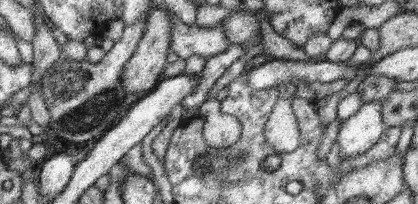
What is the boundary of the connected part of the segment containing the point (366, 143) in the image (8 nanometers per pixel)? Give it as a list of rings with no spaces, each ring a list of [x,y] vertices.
[[[381,102],[363,104],[363,108],[358,110],[356,115],[350,116],[339,128],[337,141],[342,149],[341,158],[364,154],[378,142],[385,129],[381,116]]]

